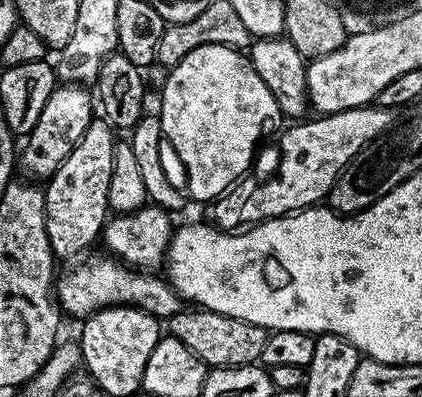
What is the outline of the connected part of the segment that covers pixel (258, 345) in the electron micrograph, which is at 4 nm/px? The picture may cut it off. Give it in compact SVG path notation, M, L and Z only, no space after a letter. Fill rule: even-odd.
M182 308L174 316L166 320L166 330L171 337L182 340L198 360L211 368L238 368L251 366L260 362L262 348L266 348L269 331L258 324L250 324L246 320L238 320L234 316L222 316L213 310L203 308Z

